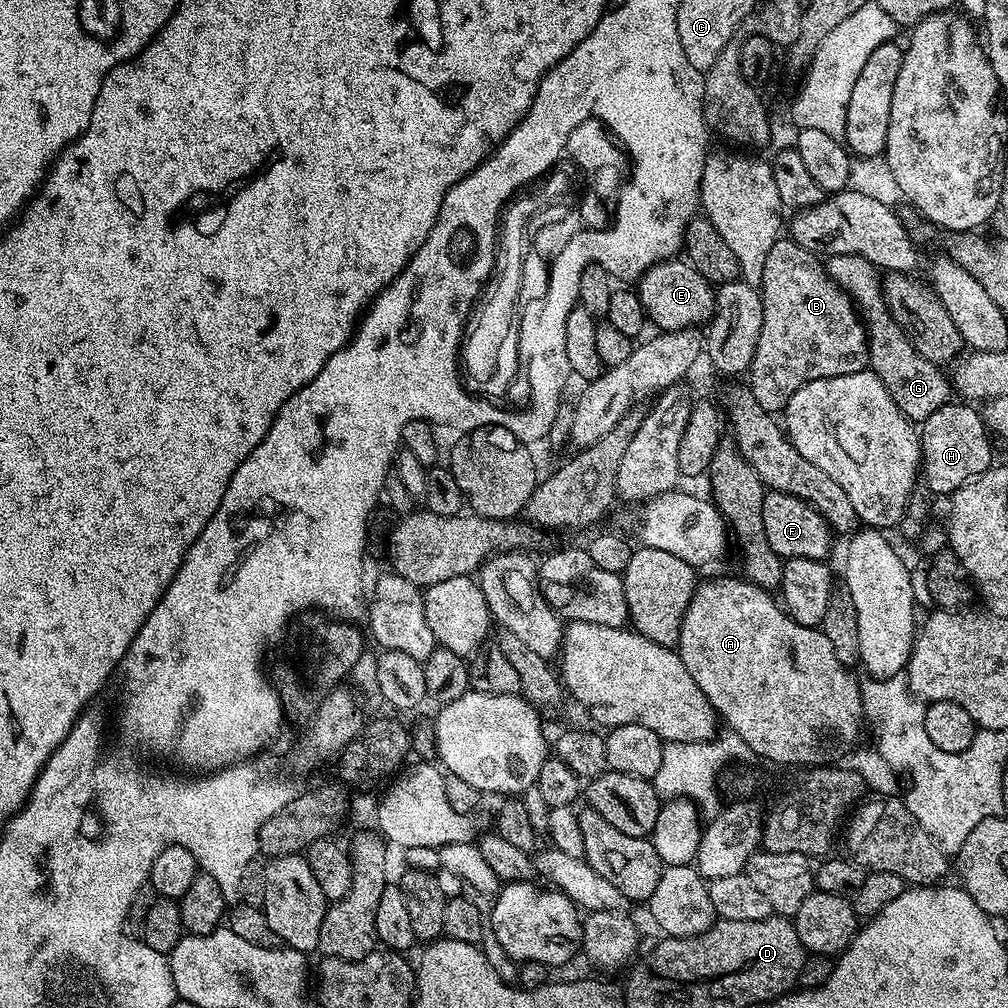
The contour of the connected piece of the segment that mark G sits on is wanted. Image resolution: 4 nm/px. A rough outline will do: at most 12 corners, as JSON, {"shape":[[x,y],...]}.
{"shape":[[830,256],[868,334],[868,368],[908,420],[949,403],[945,369],[922,358],[886,306],[881,269]]}

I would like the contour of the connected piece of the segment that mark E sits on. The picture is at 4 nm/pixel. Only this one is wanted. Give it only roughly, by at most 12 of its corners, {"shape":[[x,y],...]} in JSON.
{"shape":[[684,258],[636,282],[660,332],[707,325],[713,285]]}

